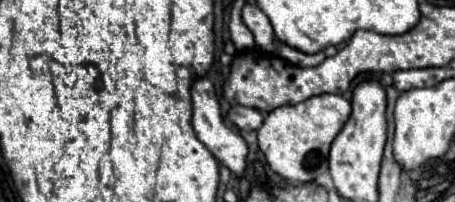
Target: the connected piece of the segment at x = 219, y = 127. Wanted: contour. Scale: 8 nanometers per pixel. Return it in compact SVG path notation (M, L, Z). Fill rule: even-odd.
M202 77L194 83L192 87L192 105L194 105L194 115L192 115L192 127L194 127L194 133L196 137L210 149L210 153L222 163L226 165L236 177L244 177L244 171L246 171L246 159L248 159L248 145L244 141L244 137L230 129L226 123L224 123L224 117L222 117L222 111L220 111L220 103L218 103L218 97L216 97L216 89L214 85L210 83L210 79Z

